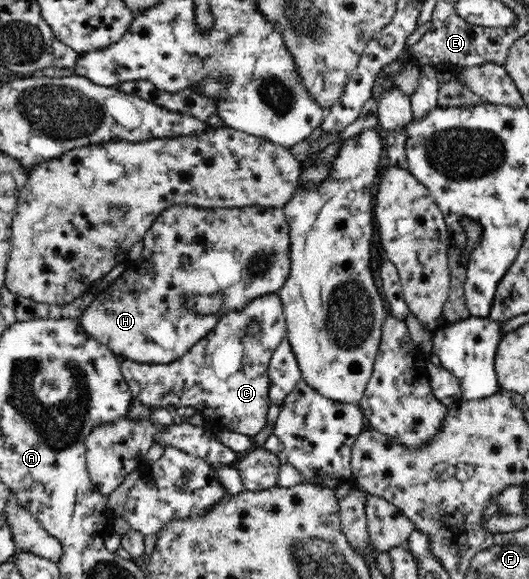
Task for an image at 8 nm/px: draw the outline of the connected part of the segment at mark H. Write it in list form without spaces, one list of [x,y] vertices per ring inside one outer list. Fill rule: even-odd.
[[[172,205],[162,211],[143,238],[143,253],[139,259],[133,260],[126,271],[114,280],[88,304],[79,316],[82,329],[114,354],[124,359],[142,364],[171,364],[185,356],[198,341],[205,338],[218,324],[218,317],[234,310],[242,310],[251,300],[270,293],[278,292],[290,274],[291,260],[289,257],[290,235],[289,224],[283,208],[261,207],[250,205],[240,208],[204,209],[194,205]]]

